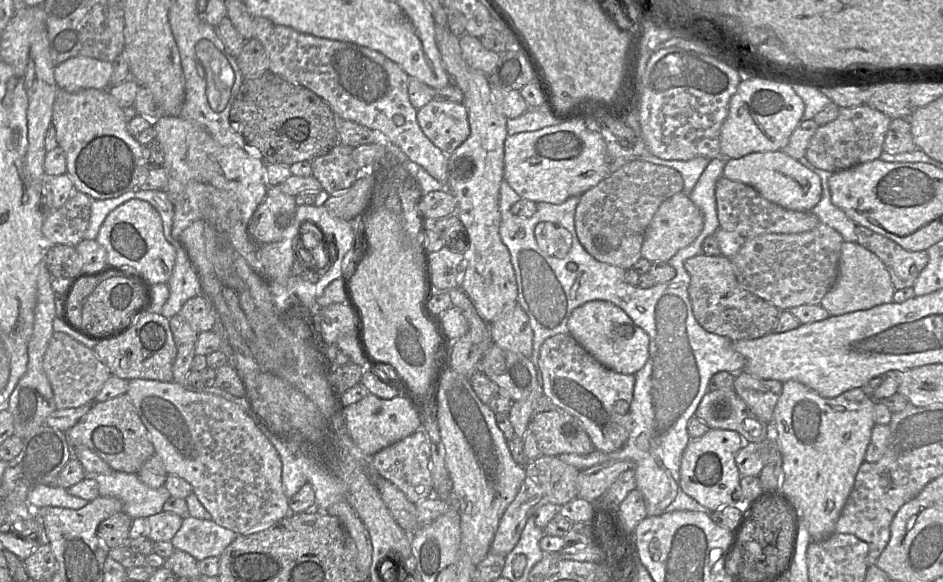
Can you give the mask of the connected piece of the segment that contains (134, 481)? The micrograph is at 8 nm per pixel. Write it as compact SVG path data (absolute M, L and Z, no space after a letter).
M113 471L110 474L91 474L85 472L85 478L95 479L99 496L114 497L123 503L123 513L131 519L148 518L163 511L164 503L171 496L163 485L150 488L137 474Z

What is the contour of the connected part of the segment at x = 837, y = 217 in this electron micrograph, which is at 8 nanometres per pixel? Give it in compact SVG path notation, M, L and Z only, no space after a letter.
M806 157L800 159L799 162L818 175L821 180L821 200L811 212L819 219L820 223L840 233L845 242L856 243L856 223L832 203L828 186L828 179L832 173L816 168Z

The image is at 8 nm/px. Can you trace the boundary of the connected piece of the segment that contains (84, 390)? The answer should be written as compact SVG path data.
M62 332L53 333L44 354L43 369L50 383L57 409L78 408L93 403L95 397L111 376L93 348Z

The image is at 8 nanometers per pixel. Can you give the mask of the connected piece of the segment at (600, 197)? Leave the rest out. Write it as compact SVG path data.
M643 160L630 161L580 196L574 215L577 237L597 261L630 269L642 257L644 236L658 208L682 191L683 180L675 169Z

